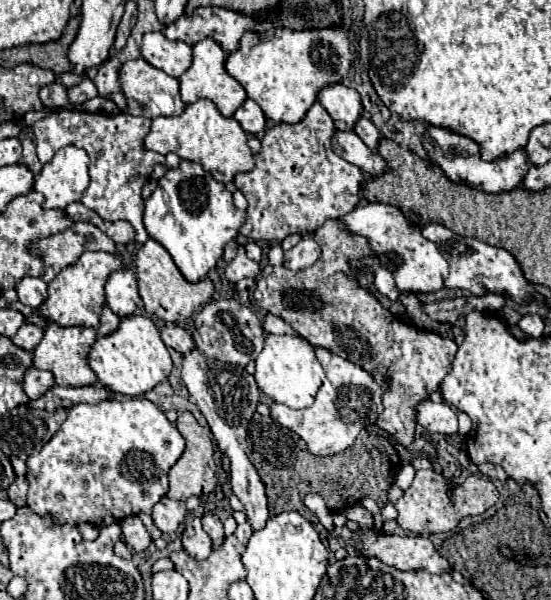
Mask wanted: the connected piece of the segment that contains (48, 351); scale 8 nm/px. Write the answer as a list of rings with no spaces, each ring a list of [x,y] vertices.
[[[49,325],[43,333],[41,343],[33,351],[33,367],[53,373],[53,379],[61,387],[85,387],[91,385],[97,377],[87,365],[87,349],[95,341],[97,331],[89,327],[59,327]]]

